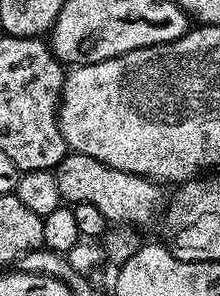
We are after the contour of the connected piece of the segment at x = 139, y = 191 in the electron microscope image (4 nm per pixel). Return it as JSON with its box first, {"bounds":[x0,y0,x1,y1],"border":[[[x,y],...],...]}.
{"bounds":[53,153,164,229],"border":[[[67,153],[53,172],[63,201],[70,205],[96,205],[110,225],[129,225],[142,229],[157,215],[159,218],[164,207],[163,188],[155,180],[145,179],[136,173],[124,173],[124,169],[112,169],[112,165],[104,165],[104,161],[96,161],[96,157],[84,157],[84,153]]]}

